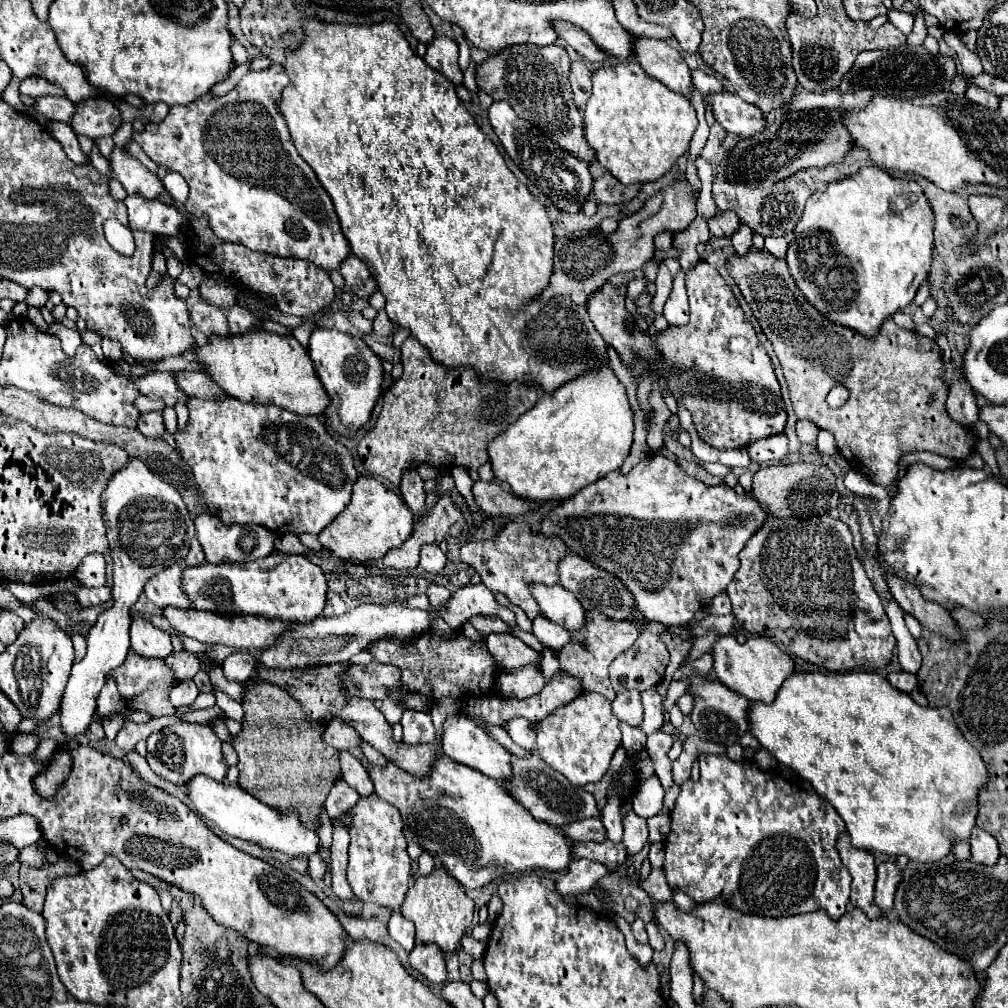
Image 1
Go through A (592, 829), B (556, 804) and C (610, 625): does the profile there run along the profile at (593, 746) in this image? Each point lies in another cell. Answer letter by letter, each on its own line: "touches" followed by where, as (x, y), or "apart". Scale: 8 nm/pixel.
A: apart
B: touches (557, 770)
C: touches (600, 693)

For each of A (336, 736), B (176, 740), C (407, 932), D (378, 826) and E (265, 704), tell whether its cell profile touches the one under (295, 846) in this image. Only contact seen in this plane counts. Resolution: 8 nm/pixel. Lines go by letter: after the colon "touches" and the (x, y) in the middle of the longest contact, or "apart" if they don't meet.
A: apart
B: touches (207, 776)
C: apart
D: apart
E: touches (277, 807)

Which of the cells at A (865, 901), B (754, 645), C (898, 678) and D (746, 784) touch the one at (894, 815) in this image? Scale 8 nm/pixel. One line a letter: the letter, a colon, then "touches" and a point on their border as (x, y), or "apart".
A: touches (856, 846)
B: touches (776, 692)
C: touches (895, 687)
D: touches (833, 806)

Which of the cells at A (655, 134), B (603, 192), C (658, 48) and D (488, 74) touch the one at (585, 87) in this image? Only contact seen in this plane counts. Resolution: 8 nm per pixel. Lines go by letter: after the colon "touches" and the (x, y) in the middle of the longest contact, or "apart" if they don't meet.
A: touches (590, 94)
B: apart
C: apart
D: touches (571, 90)

